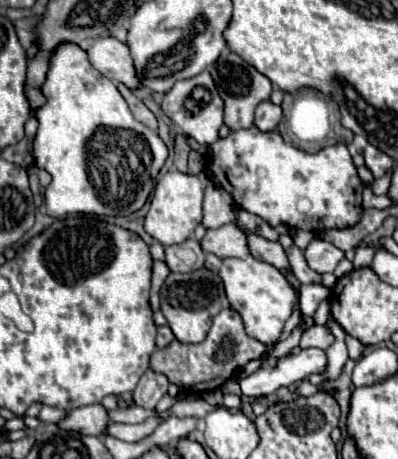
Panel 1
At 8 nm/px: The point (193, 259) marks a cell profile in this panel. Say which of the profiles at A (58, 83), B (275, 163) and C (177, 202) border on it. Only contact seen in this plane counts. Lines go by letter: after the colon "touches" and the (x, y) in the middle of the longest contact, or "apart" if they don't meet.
A: apart
B: apart
C: touches (178, 243)

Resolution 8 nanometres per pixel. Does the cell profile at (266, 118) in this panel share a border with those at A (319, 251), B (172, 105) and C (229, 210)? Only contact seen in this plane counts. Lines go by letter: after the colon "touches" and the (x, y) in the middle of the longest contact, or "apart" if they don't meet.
A: apart
B: apart
C: apart

